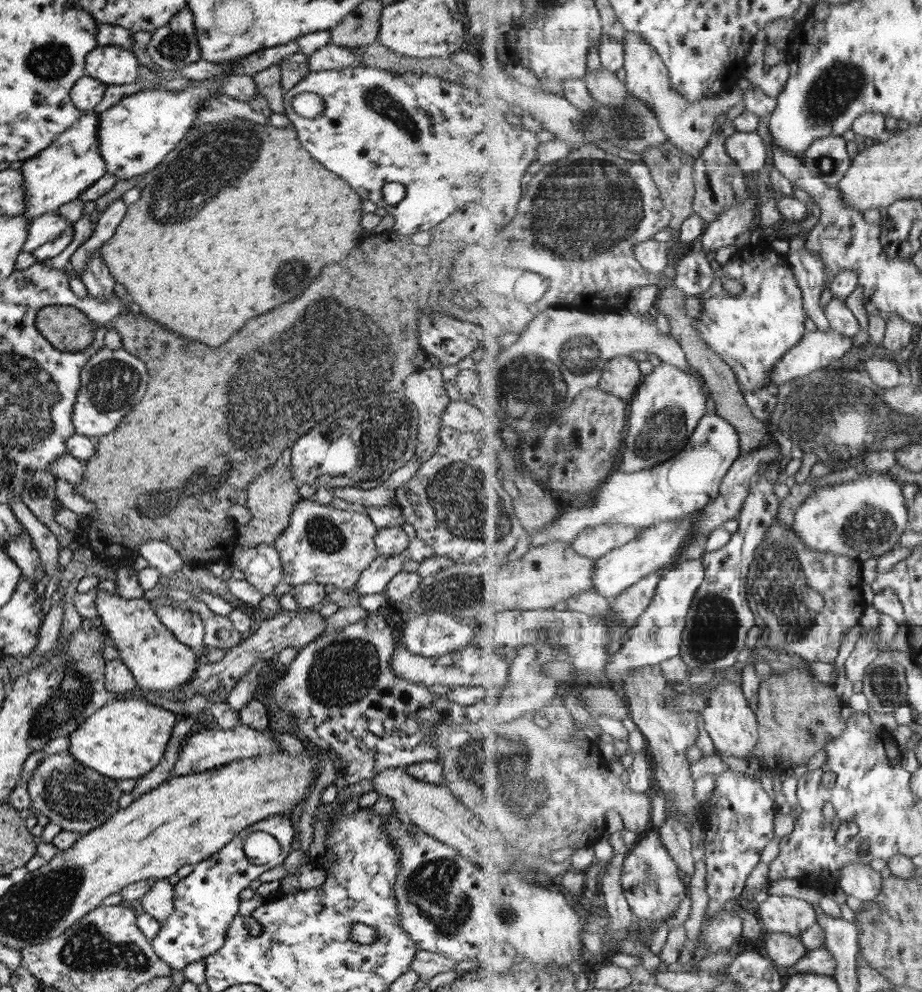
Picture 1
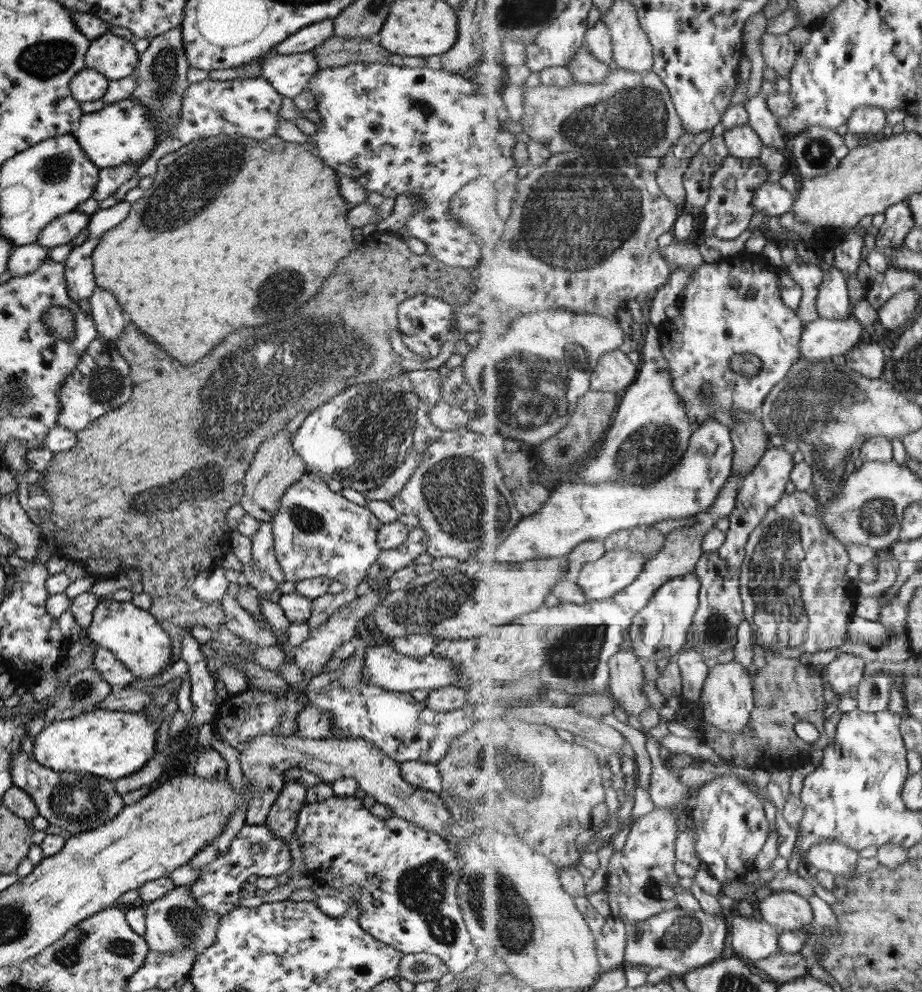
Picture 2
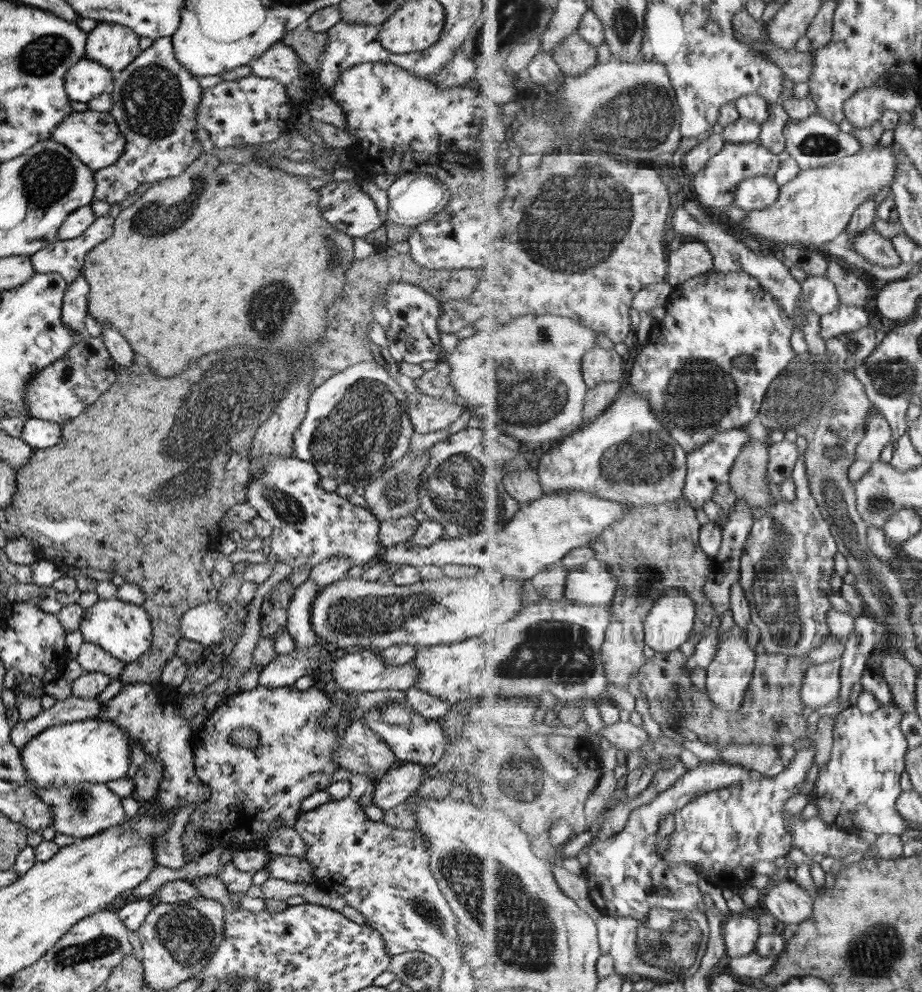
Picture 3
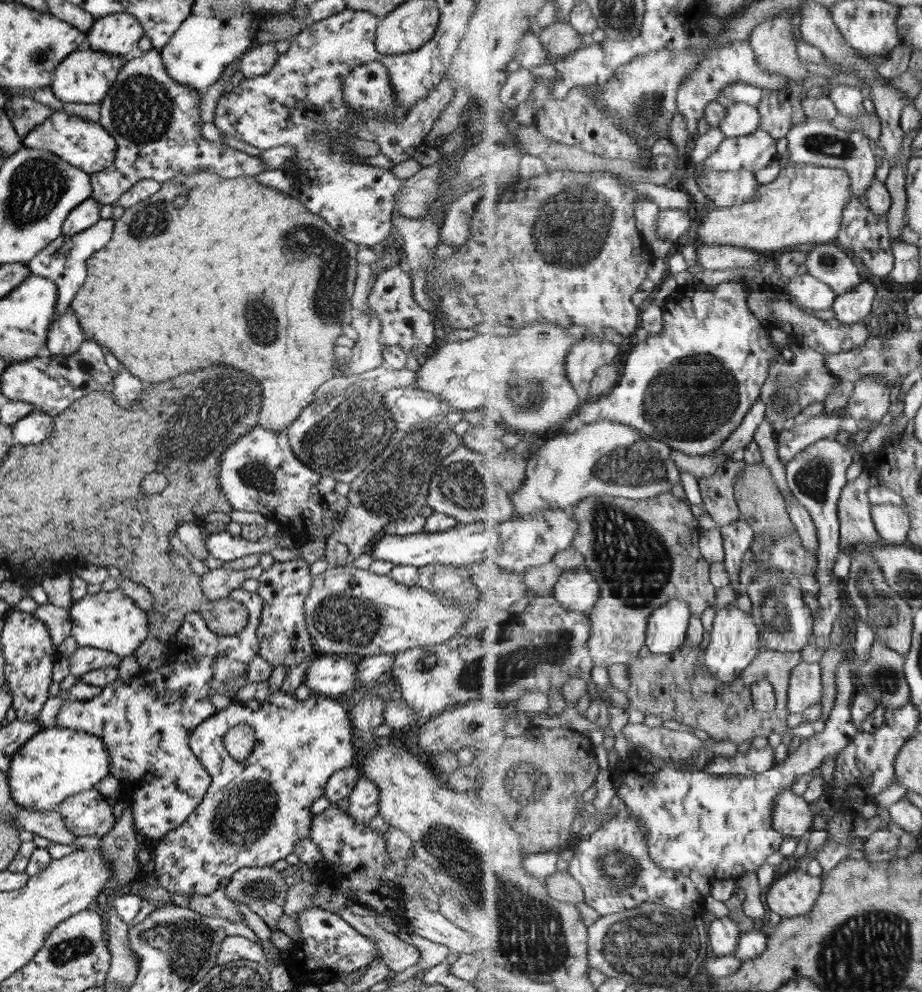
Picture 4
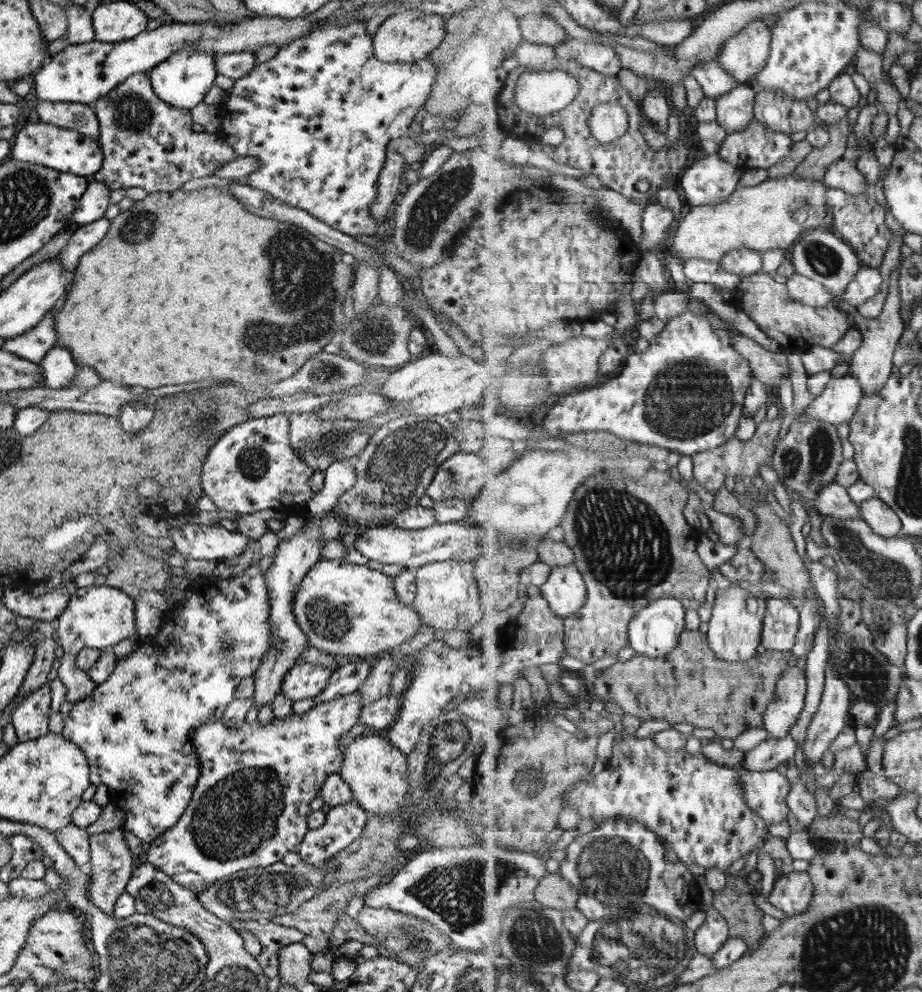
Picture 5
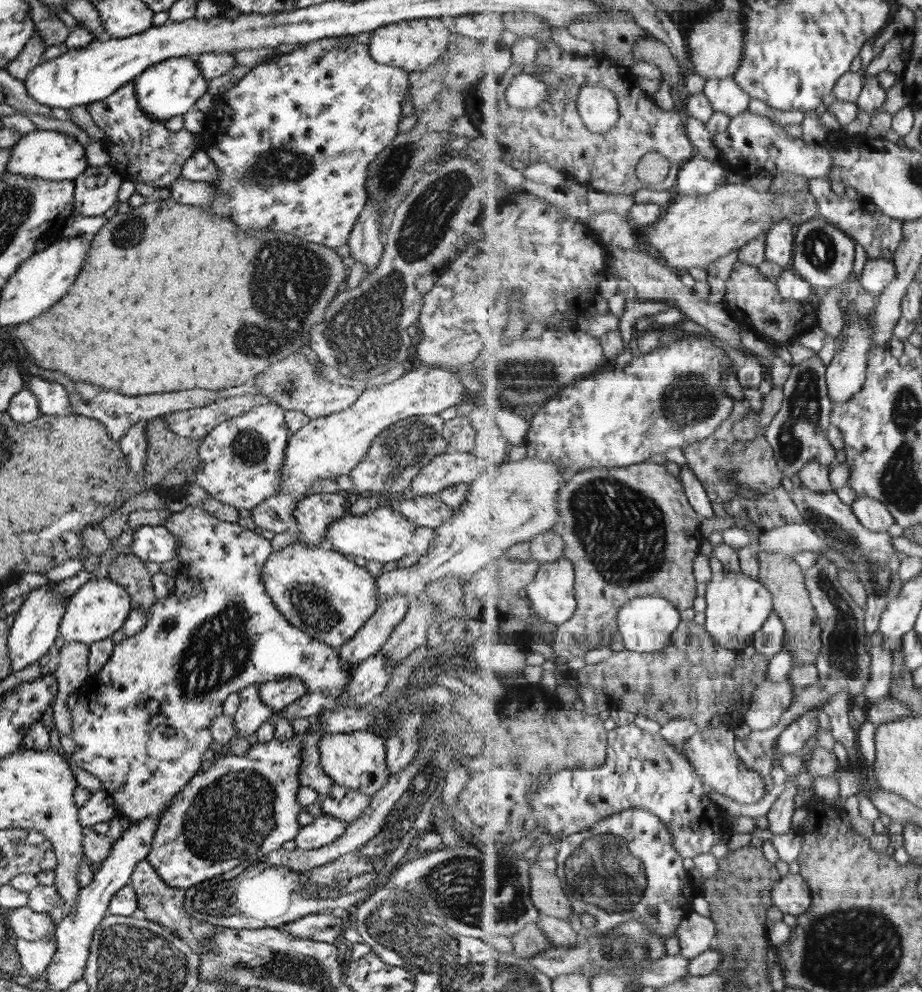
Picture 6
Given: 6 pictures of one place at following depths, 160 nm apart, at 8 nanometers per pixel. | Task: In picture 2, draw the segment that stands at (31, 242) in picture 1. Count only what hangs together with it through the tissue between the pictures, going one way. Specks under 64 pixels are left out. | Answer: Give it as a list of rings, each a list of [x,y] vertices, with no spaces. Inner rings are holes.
[[[77,210],[62,214],[52,220],[38,234],[36,242],[44,248],[69,243],[88,223],[89,216]]]

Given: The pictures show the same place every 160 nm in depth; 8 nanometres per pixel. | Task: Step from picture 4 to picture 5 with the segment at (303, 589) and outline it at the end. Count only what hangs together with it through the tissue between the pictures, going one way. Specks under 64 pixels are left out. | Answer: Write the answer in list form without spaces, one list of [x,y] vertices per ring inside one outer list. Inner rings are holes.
[[[303,516],[303,520],[308,520],[287,540],[278,542],[274,548],[273,563],[264,572],[267,594],[269,596],[269,626],[274,634],[274,646],[263,655],[259,668],[252,674],[254,698],[253,708],[260,709],[263,704],[271,704],[283,678],[291,665],[295,664],[304,648],[309,645],[306,636],[298,629],[293,616],[293,596],[297,594],[297,585],[303,575],[319,559],[321,550],[320,542],[317,542],[319,535],[319,520],[314,516]]]

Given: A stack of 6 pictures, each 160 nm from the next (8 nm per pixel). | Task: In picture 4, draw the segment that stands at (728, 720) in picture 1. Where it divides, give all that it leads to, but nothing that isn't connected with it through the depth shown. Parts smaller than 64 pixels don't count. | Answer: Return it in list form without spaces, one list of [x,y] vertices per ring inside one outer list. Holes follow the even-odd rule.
[[[715,607],[715,620],[712,622],[712,629],[709,633],[705,631],[701,648],[705,648],[705,656],[702,660],[714,674],[713,680],[720,680],[721,683],[730,683],[756,660],[756,656],[762,651],[761,634],[754,616],[749,612],[743,612],[739,608]]]

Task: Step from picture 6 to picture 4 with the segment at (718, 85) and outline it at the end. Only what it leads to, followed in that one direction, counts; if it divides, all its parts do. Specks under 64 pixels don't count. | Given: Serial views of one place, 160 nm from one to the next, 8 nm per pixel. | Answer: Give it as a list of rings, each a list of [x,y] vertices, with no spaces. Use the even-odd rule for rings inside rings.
[[[734,102],[728,106],[727,118],[719,127],[727,137],[738,137],[760,129],[758,108],[748,102]]]

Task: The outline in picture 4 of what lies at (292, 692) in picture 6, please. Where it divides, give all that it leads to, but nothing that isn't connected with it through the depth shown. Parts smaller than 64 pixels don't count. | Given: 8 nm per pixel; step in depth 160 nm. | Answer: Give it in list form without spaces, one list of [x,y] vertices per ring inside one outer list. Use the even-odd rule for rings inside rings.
[[[315,655],[305,669],[302,684],[311,694],[336,697],[345,690],[356,690],[357,658],[352,656]]]

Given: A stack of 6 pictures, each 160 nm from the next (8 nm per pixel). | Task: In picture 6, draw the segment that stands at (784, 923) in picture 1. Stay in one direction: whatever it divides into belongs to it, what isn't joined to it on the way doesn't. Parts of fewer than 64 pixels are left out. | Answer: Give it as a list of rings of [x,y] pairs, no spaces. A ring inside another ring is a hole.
[[[800,872],[788,873],[772,890],[772,899],[783,913],[798,917],[811,908],[813,895],[807,879]]]

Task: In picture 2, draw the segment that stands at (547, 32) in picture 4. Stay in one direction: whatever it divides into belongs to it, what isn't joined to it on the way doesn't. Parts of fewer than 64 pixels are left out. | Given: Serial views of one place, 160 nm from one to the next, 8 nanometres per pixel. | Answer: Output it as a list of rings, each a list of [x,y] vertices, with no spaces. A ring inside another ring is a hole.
[[[581,48],[568,69],[574,80],[583,84],[599,84],[608,79],[609,66],[597,59],[587,48]]]

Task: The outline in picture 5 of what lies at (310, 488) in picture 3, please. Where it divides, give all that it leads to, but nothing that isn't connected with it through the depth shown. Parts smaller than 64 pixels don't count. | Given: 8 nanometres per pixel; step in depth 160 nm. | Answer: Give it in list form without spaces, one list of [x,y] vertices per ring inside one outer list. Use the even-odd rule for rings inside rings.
[[[279,413],[272,416],[263,416],[247,419],[230,429],[227,429],[210,446],[207,458],[203,462],[200,476],[200,488],[203,494],[214,503],[214,507],[227,510],[232,514],[245,515],[260,510],[287,508],[296,512],[298,516],[305,516],[307,502],[313,498],[309,489],[309,478],[313,472],[293,454],[288,439],[288,416]]]

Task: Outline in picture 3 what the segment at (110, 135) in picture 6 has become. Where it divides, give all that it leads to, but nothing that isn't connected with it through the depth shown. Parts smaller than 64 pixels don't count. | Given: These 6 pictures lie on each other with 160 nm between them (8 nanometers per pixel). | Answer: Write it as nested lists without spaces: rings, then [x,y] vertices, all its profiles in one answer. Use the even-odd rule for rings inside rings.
[[[157,38],[123,70],[115,73],[109,86],[109,115],[125,139],[124,151],[109,166],[93,172],[94,200],[123,202],[142,182],[153,183],[177,176],[193,160],[213,147],[195,139],[198,128],[195,109],[202,88],[175,59],[171,38]]]

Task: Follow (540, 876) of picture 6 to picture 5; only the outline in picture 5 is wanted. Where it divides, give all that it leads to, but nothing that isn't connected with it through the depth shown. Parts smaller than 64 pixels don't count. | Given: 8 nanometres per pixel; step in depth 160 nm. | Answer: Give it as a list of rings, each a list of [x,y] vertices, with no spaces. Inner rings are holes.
[[[560,872],[549,873],[536,888],[536,899],[547,908],[565,911],[578,908],[580,892]]]

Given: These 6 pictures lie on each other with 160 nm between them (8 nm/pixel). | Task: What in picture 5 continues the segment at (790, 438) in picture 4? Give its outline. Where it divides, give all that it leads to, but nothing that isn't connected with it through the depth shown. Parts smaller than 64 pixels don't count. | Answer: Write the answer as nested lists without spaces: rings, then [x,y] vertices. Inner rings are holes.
[[[845,373],[842,377],[831,378],[824,391],[801,413],[802,421],[817,419],[835,426],[848,424],[857,412],[864,390],[854,374]]]

